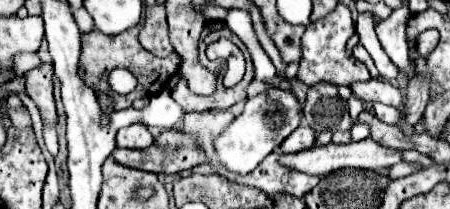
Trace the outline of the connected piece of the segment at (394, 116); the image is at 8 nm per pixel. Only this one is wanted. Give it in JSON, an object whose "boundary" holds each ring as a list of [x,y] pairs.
{"boundary":[[[374,104],[374,112],[382,122],[388,122],[388,124],[398,124],[402,120],[402,112],[398,108],[390,108],[390,106],[384,106],[384,104]]]}

